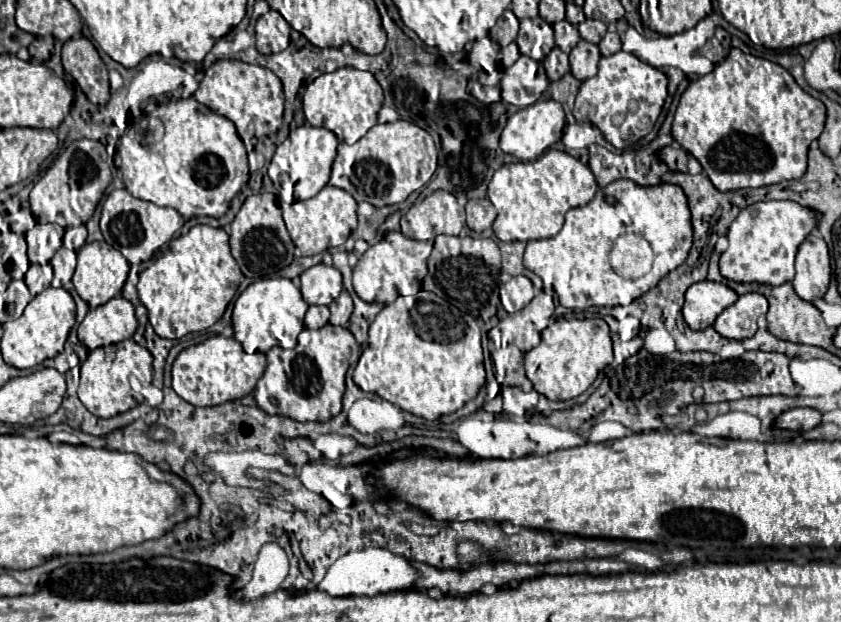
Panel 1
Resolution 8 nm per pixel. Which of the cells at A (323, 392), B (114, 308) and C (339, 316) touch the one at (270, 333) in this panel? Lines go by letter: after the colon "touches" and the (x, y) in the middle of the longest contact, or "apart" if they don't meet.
A: touches (284, 347)
B: apart
C: apart

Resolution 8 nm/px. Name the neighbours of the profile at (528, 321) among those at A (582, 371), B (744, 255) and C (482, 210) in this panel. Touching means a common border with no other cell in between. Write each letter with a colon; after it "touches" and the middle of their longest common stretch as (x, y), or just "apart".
A: touches (544, 329)
B: apart
C: apart

